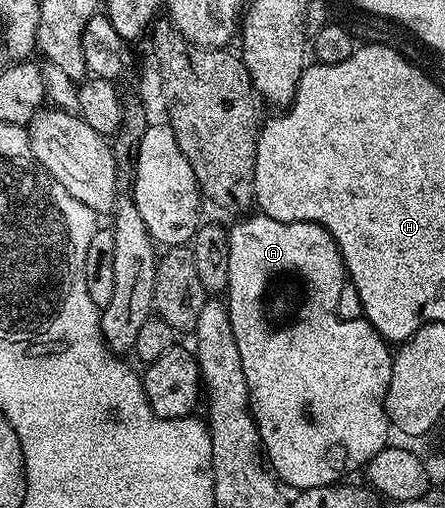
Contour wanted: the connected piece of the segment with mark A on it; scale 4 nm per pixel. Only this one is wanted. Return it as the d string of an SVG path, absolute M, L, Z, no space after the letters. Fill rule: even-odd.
M262 213L254 214L243 217L248 219L243 219L240 223L230 224L227 232L229 281L225 292L227 312L233 325L233 337L237 341L237 353L241 353L241 369L245 369L247 388L251 394L251 414L259 426L259 437L263 440L266 462L280 484L288 488L295 487L296 492L308 491L311 487L335 485L342 480L339 479L342 475L350 473L351 467L366 468L368 461L389 446L387 434L392 434L393 428L387 418L387 390L391 380L393 351L387 340L381 338L377 329L373 329L373 325L366 319L342 319L338 315L339 302L343 299L343 283L345 287L345 268L339 246L324 227L316 223L286 223Z

